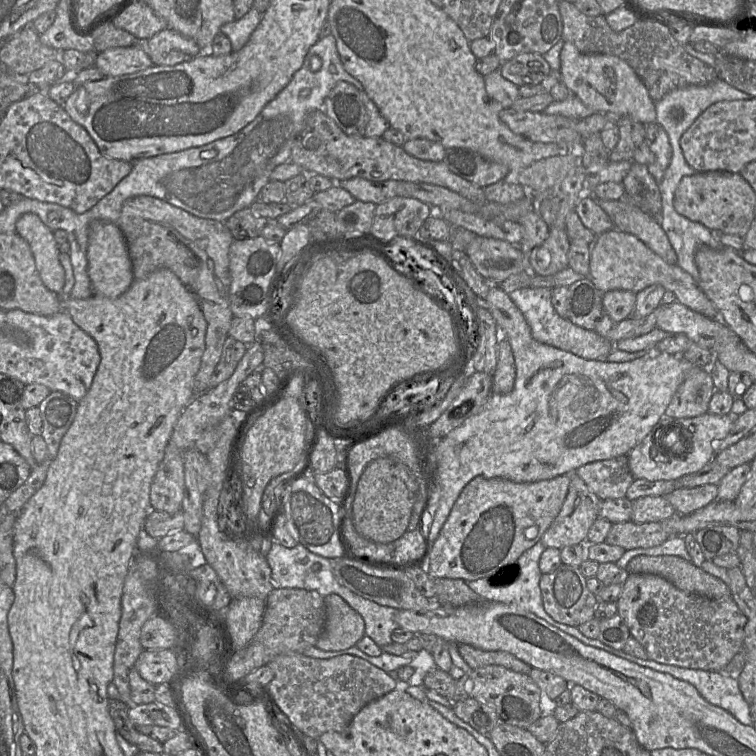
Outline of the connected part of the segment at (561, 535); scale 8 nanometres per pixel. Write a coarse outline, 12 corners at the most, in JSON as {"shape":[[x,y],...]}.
{"shape":[[571,473],[546,548],[585,544],[602,500]]}

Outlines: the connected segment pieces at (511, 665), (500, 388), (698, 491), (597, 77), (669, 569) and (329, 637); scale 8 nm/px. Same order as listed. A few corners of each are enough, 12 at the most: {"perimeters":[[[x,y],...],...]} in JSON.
{"perimeters":[[[457,648],[471,670],[504,666],[529,675],[530,665],[505,651]],[[501,335],[492,392],[507,394],[516,377],[514,354]],[[717,484],[679,488],[665,497],[675,515],[689,515],[714,502]],[[571,42],[560,75],[596,113],[656,122],[655,102],[621,58]],[[636,556],[629,574],[661,576],[684,592],[731,596],[721,579],[679,556]],[[339,595],[324,597],[316,647],[338,651],[365,635],[362,616]]]}

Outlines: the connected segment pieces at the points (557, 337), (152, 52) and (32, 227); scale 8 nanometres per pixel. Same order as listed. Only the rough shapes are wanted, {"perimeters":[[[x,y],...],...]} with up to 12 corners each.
{"perimeters":[[[551,288],[509,293],[533,338],[585,359],[615,343],[560,317]],[[165,28],[139,43],[154,65],[201,54],[194,39]],[[33,213],[17,220],[43,284],[61,294],[65,271],[54,233]]]}

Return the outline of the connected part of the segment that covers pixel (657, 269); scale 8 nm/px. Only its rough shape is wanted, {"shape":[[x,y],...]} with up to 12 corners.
{"shape":[[596,236],[588,277],[603,293],[659,284],[710,319],[693,277],[636,236]]}

